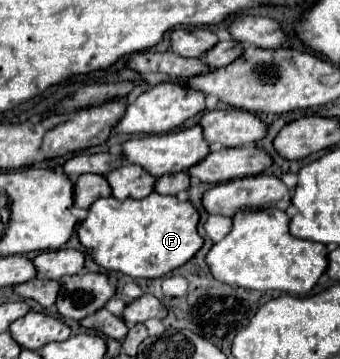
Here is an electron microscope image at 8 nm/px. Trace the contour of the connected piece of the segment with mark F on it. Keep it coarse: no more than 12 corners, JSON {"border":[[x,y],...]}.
{"border":[[158,193],[88,207],[96,265],[158,279],[202,247],[190,201]]}

